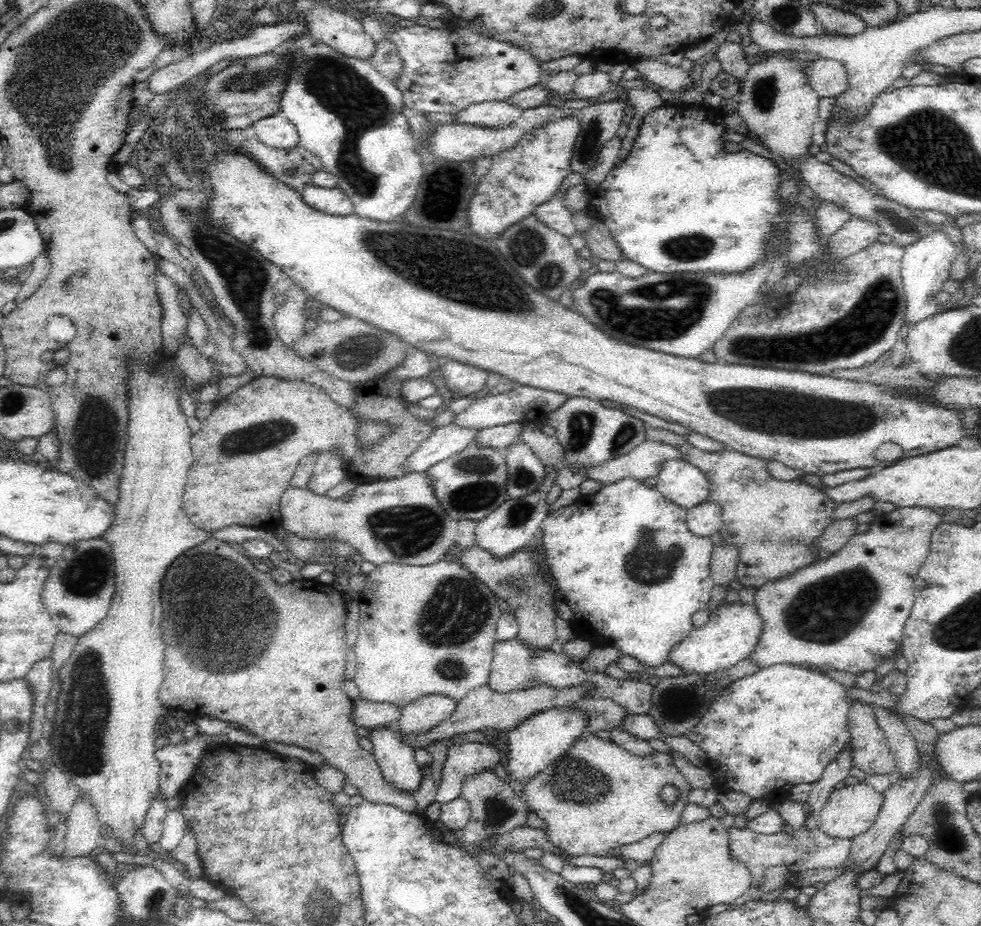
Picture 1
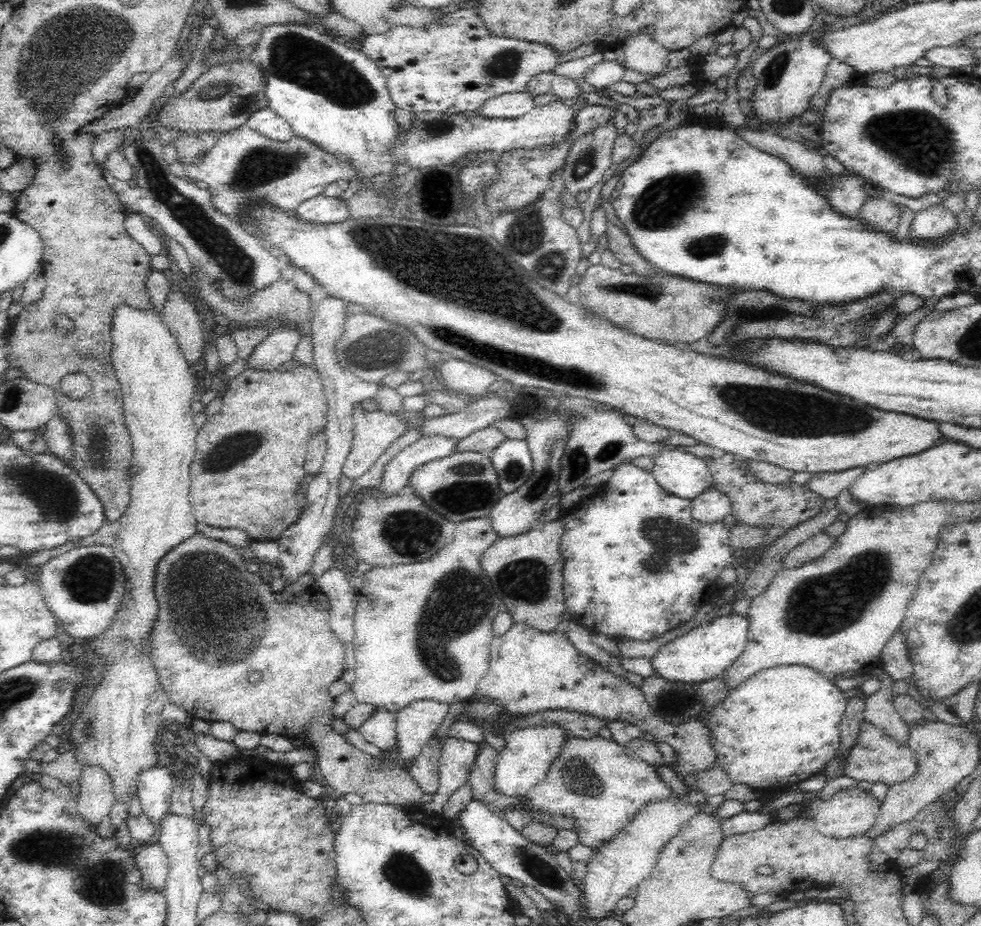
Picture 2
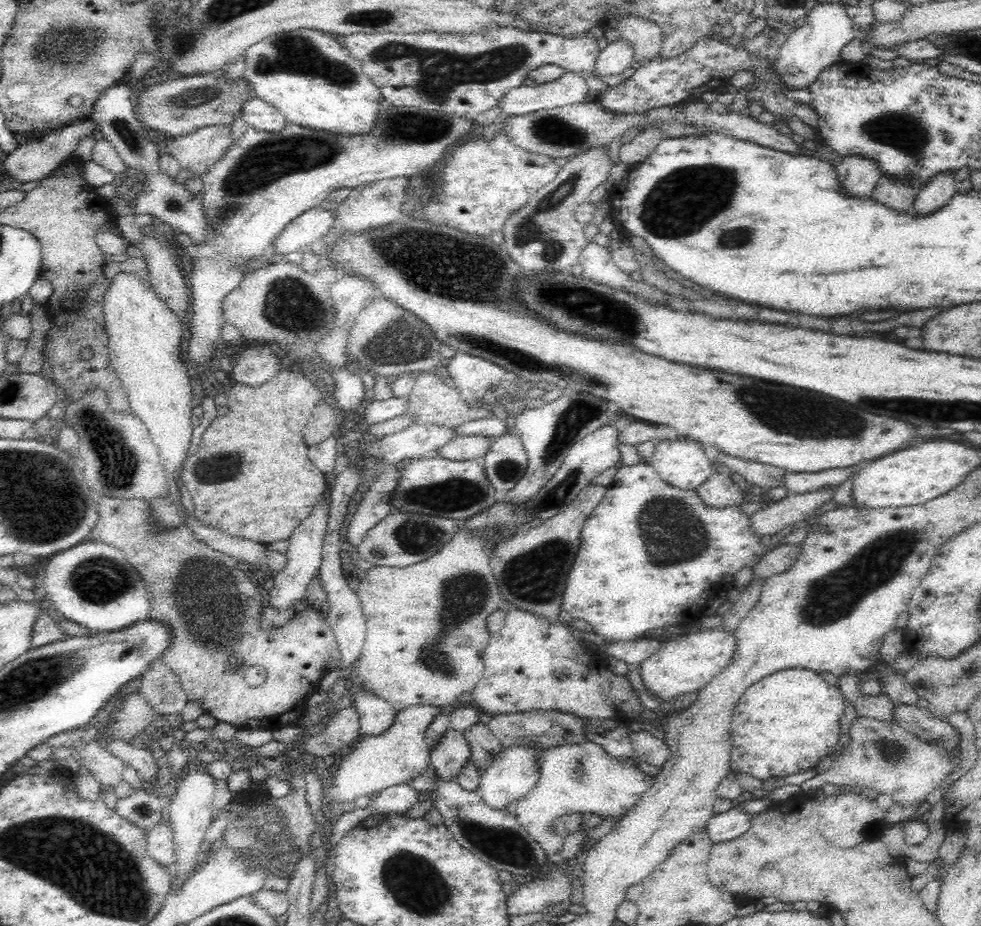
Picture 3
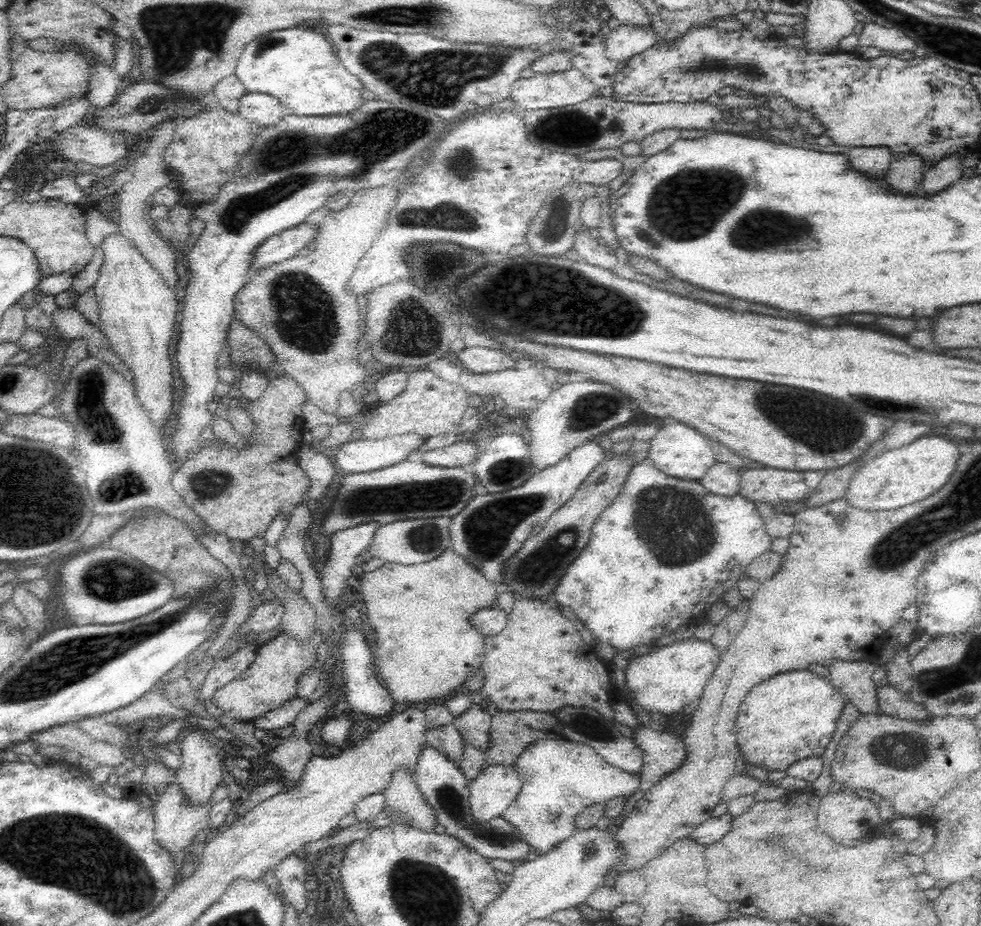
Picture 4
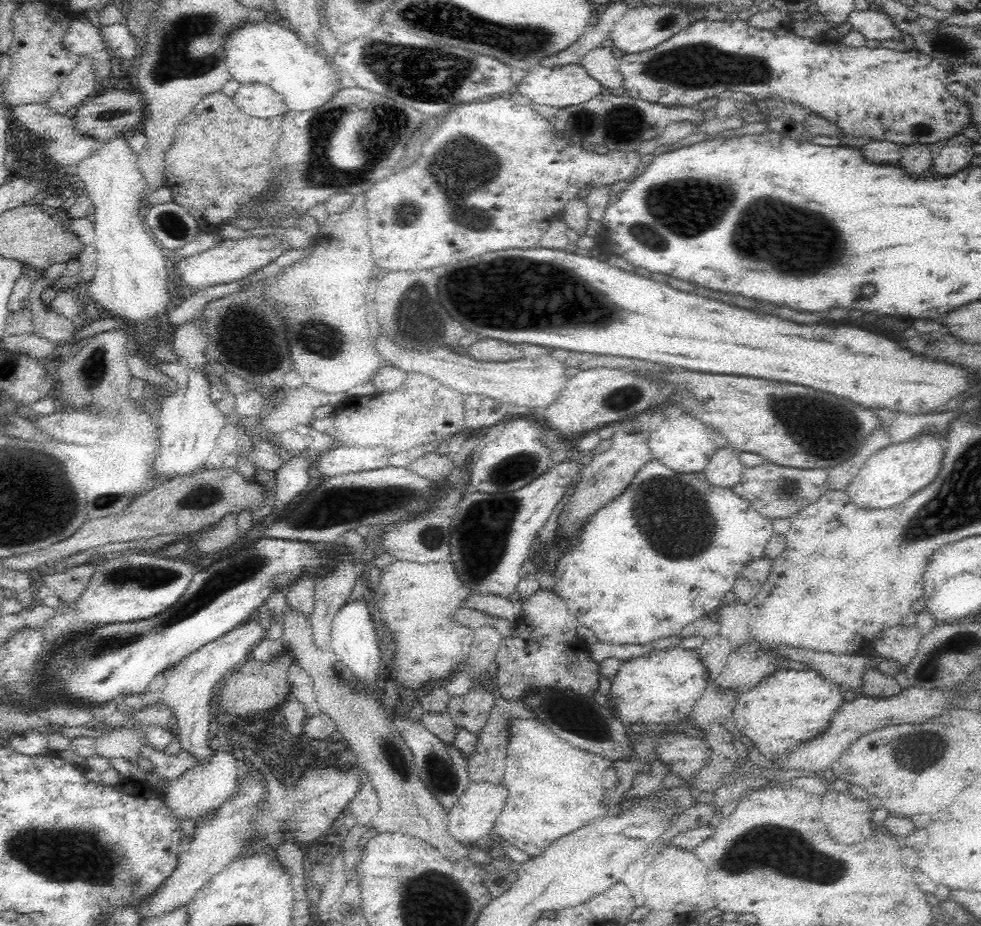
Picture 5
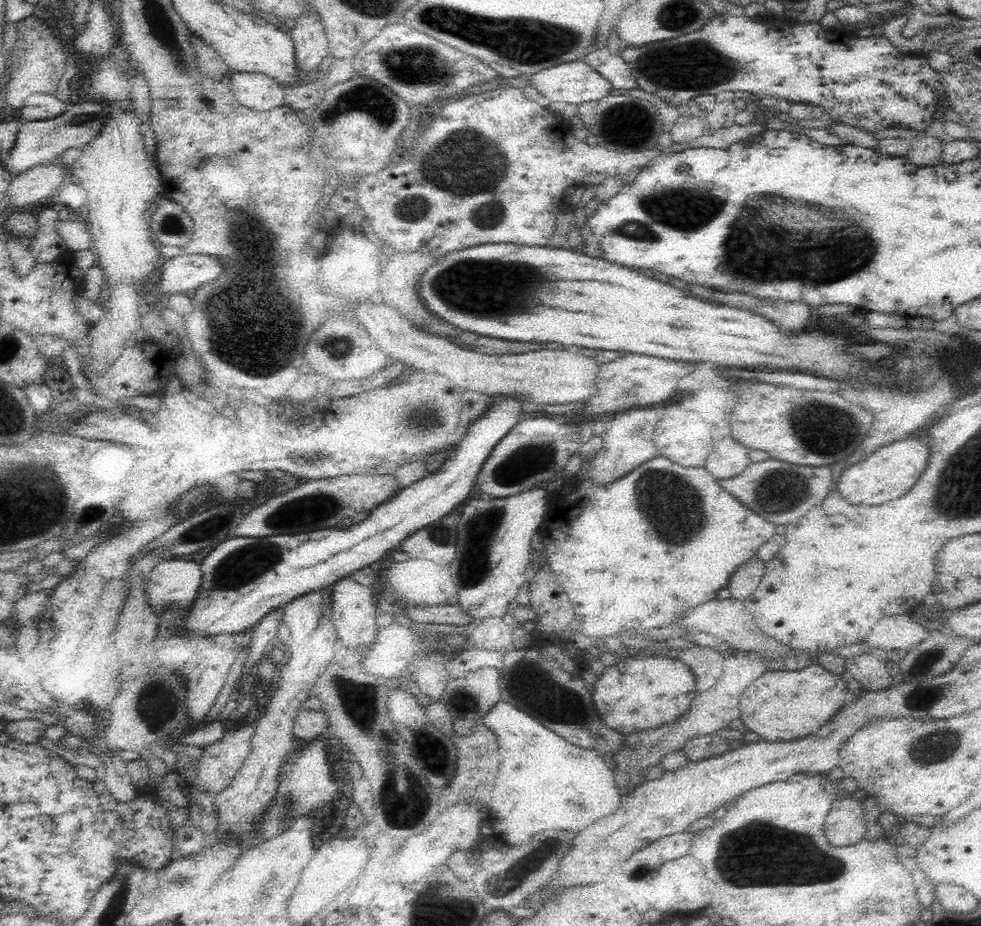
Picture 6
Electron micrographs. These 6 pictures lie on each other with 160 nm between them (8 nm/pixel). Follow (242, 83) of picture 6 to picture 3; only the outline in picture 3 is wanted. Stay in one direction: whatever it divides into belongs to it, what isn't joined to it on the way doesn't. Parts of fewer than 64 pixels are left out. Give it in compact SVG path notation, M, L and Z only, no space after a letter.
M252 97L243 106L240 118L257 131L278 132L284 128L285 117L263 99Z

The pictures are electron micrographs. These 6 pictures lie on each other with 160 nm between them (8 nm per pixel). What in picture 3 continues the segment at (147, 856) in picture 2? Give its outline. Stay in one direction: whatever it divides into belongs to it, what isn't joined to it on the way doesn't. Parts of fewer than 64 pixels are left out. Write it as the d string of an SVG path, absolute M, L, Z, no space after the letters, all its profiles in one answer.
M163 816L146 832L148 854L158 864L169 867L175 861L173 832L166 816Z

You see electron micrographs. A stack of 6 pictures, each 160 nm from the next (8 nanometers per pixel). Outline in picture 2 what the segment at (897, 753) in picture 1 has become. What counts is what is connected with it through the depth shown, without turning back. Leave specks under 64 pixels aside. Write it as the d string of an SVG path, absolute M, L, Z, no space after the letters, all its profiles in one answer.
M881 667L869 670L868 675L881 679L879 691L868 695L865 701L864 720L896 738L901 744L908 740L908 723L902 720L893 705L892 678Z

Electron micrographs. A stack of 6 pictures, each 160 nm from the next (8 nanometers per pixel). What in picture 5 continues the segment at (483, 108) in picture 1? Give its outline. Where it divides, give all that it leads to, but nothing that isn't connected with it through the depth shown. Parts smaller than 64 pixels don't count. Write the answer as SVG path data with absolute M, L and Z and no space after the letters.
M568 64L552 67L538 67L529 71L526 76L516 86L515 91L520 92L529 100L533 101L533 105L542 108L547 112L567 107L572 107L588 102L592 98L602 94L606 90L603 86L588 75L588 71L581 64Z

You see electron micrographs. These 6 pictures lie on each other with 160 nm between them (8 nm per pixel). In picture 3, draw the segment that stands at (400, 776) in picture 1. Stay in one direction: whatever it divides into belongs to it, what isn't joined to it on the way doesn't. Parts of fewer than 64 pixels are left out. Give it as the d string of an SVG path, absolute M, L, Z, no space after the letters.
M357 685L351 692L354 694L352 699L352 707L356 709L359 716L360 734L363 736L378 736L386 732L394 718L396 718L397 710L388 702L385 698L381 696L376 696L371 690L365 690L364 686Z

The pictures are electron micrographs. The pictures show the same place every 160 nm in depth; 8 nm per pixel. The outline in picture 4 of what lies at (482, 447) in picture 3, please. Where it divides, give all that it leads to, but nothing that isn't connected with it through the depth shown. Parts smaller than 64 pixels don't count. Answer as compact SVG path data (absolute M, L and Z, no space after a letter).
M471 439L470 441L460 441L444 448L436 448L419 455L421 462L428 463L433 467L440 468L466 468L469 469L473 460L479 453L479 444Z

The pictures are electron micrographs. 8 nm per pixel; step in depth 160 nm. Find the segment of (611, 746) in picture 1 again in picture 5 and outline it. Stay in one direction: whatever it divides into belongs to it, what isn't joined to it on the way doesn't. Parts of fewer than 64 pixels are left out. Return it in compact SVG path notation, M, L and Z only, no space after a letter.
M510 718L501 784L507 798L492 829L533 858L554 840L606 814L602 798L604 792L616 784L616 771L610 759L572 746L540 722Z

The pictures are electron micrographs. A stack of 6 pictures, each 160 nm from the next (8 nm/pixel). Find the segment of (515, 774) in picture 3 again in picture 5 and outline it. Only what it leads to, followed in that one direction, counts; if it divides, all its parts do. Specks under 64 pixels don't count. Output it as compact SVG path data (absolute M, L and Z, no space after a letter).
M488 782L469 783L469 787L461 794L461 798L446 811L446 829L448 834L463 845L472 845L483 839L493 828L497 816L504 809L506 790L501 783Z

